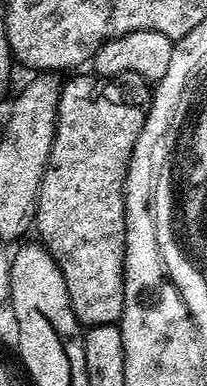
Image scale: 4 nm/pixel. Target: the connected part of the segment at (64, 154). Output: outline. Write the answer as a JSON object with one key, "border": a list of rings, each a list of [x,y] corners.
{"border":[[[96,76],[73,77],[59,89],[57,99],[57,126],[53,136],[53,146],[49,149],[49,162],[45,172],[41,175],[41,190],[37,196],[37,211],[35,214],[35,233],[38,233],[40,244],[55,259],[63,279],[67,283],[69,306],[75,311],[77,320],[82,326],[90,325],[116,325],[120,322],[123,311],[123,259],[125,258],[125,180],[131,163],[131,155],[135,151],[135,141],[143,130],[146,110],[141,109],[133,101],[119,95],[111,95],[104,80]]]}

